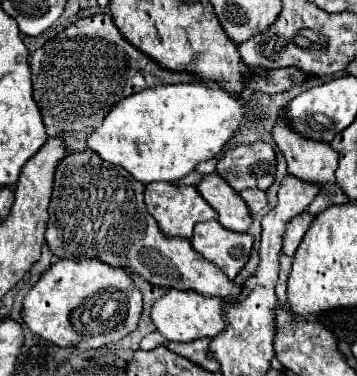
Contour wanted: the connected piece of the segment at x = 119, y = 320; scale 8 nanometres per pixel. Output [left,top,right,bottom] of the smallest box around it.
[23,259,141,349]

